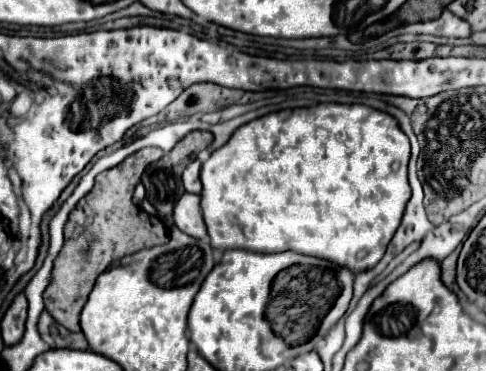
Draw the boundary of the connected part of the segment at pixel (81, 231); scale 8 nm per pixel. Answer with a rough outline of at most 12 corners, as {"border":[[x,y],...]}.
{"border":[[162,149],[100,173],[70,213],[44,291],[46,311],[80,331],[100,273],[150,239],[132,193]]}

